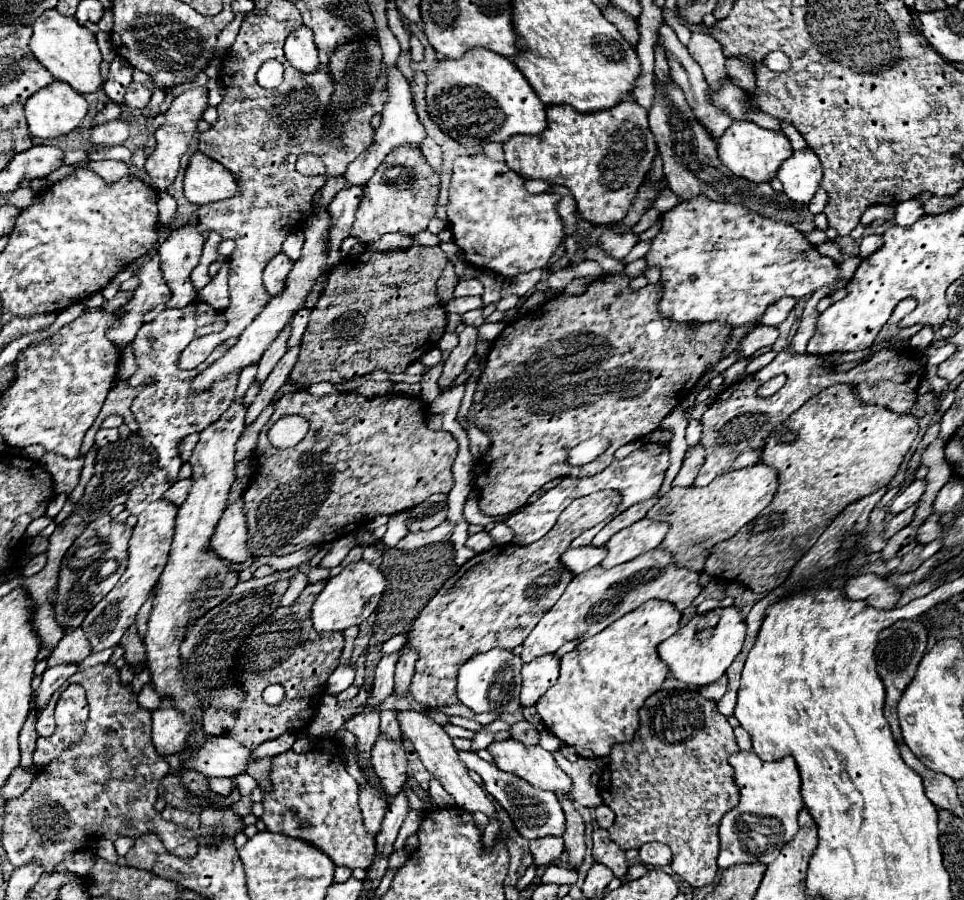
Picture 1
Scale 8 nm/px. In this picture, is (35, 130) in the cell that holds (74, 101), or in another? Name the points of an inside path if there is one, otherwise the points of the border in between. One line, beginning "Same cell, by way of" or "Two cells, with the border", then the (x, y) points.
Same cell, by way of (50, 117)

